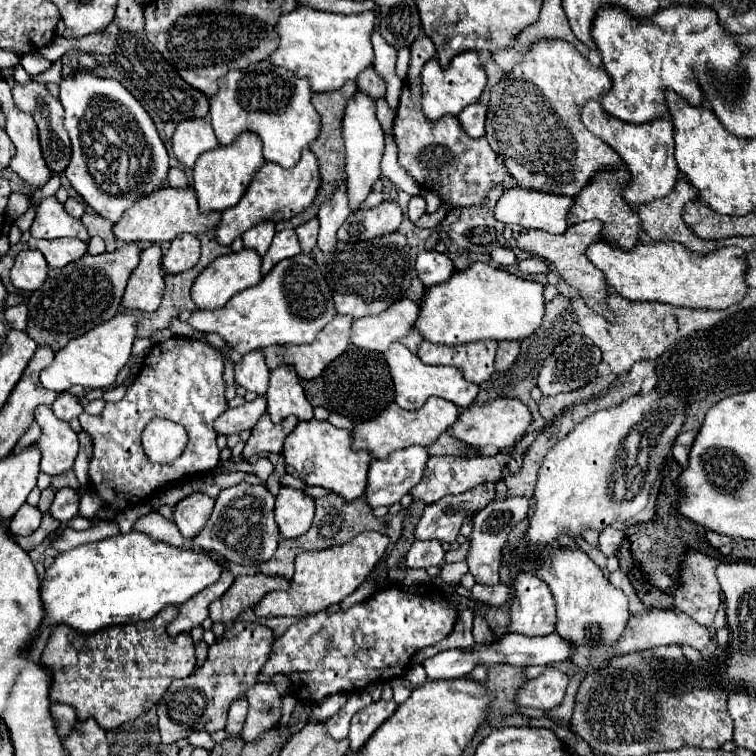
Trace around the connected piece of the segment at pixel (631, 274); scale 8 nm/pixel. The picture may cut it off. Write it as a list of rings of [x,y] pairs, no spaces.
[[[599,240],[589,244],[587,256],[605,274],[615,292],[627,300],[657,300],[685,308],[727,308],[747,294],[745,252],[737,246],[725,246],[709,254],[697,254],[679,242],[637,244],[633,250],[621,250]]]

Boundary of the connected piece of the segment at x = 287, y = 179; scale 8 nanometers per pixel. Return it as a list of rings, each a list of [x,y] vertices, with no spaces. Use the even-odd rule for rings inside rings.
[[[309,148],[303,150],[301,160],[297,162],[297,166],[285,170],[281,166],[277,166],[275,162],[265,162],[257,174],[253,174],[251,184],[247,186],[243,198],[239,200],[237,206],[227,208],[221,212],[221,222],[217,224],[215,230],[215,240],[223,246],[231,246],[231,242],[235,238],[239,238],[245,230],[249,230],[251,226],[255,226],[261,220],[287,220],[299,212],[303,212],[315,198],[315,192],[319,188],[319,166],[317,166],[317,158],[313,156],[313,152]]]

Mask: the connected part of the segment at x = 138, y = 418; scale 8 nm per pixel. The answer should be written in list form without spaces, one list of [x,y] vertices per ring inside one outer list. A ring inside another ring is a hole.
[[[169,338],[151,346],[139,376],[127,388],[123,400],[107,402],[103,412],[97,416],[83,412],[79,418],[83,430],[93,442],[89,480],[105,504],[125,510],[127,506],[147,498],[149,492],[157,492],[177,478],[213,470],[219,464],[219,448],[215,444],[217,432],[213,430],[213,422],[227,410],[223,392],[223,360],[207,342],[193,338]],[[153,418],[179,422],[189,432],[189,444],[173,464],[153,464],[141,448],[141,432]]]

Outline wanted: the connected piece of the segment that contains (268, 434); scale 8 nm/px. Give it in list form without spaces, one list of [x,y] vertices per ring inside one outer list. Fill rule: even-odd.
[[[263,414],[257,422],[257,426],[251,430],[251,438],[245,442],[243,456],[245,460],[259,458],[263,454],[279,454],[283,450],[283,442],[289,436],[289,432],[295,428],[299,420],[295,416],[285,418],[279,424],[273,424],[269,414]]]

